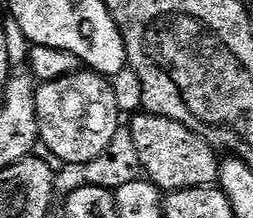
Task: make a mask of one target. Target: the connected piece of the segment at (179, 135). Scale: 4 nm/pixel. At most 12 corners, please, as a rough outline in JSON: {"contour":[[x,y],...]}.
{"contour":[[174,119],[128,124],[141,170],[162,192],[211,187],[219,155]]}

